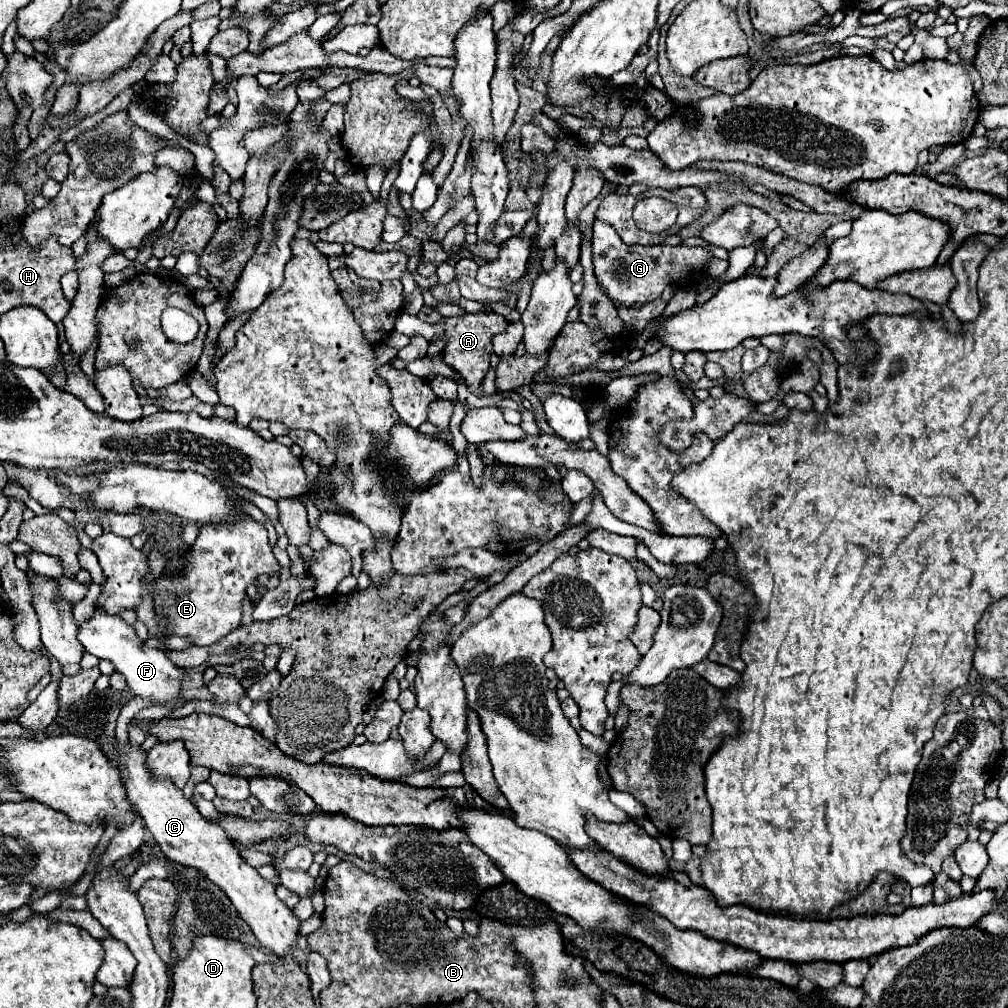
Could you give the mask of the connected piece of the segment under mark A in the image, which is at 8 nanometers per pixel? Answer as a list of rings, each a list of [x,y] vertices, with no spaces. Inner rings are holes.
[[[476,313],[476,315],[464,315],[464,317],[450,317],[444,323],[434,325],[438,335],[446,335],[446,347],[442,351],[446,365],[450,365],[454,371],[458,371],[470,389],[470,393],[482,397],[482,383],[490,369],[490,356],[493,352],[492,337],[496,333],[502,333],[506,329],[508,321],[502,315],[496,313]]]

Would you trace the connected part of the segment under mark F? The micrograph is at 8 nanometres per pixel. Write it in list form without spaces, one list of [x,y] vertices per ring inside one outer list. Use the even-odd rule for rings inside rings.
[[[96,607],[90,621],[84,621],[78,627],[78,641],[84,645],[88,653],[96,655],[98,659],[112,661],[114,669],[126,677],[126,683],[132,695],[148,699],[152,701],[152,705],[170,705],[168,719],[180,719],[180,717],[174,717],[172,713],[184,707],[186,703],[186,699],[182,697],[182,691],[184,691],[182,683],[184,683],[186,671],[182,667],[176,667],[164,651],[146,647],[146,643],[136,635],[134,627],[128,625],[120,615],[108,615],[104,609]]]

